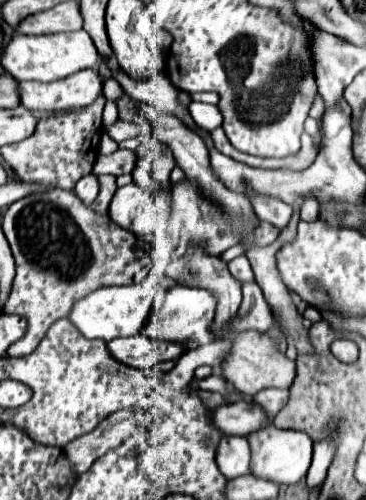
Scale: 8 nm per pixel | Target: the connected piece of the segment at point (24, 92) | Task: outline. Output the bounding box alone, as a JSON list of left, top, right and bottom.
[19,69,101,111]

